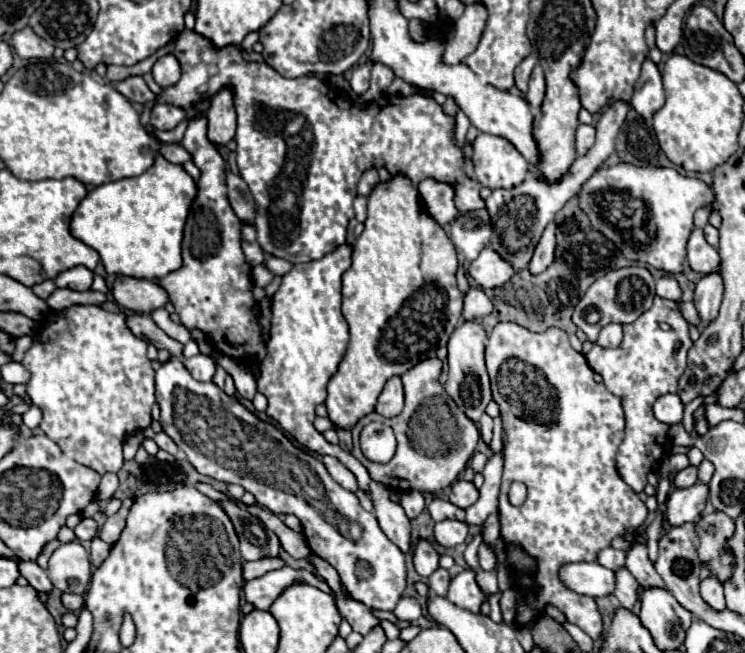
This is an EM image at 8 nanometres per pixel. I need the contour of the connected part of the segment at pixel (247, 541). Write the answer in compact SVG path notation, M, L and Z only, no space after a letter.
M219 499L217 501L223 511L227 513L227 517L231 519L237 537L241 541L241 555L247 561L257 561L263 557L275 557L281 549L279 539L273 531L265 529L263 523L253 517L249 511L241 509L235 499Z

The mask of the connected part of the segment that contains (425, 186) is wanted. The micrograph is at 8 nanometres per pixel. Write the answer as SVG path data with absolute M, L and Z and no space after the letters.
M421 181L417 187L421 203L431 219L435 219L441 227L453 223L457 217L457 209L453 203L455 191L447 183L439 181Z

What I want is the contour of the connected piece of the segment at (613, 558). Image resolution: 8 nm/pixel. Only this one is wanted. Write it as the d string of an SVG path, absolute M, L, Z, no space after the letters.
M607 547L607 549L603 549L601 553L599 553L599 563L603 565L603 567L607 567L607 569L621 569L621 567L625 567L625 557L627 557L627 553L625 551L617 551L617 549L613 549L613 547Z

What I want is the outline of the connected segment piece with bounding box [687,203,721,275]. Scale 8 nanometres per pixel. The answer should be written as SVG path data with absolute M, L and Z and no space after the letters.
M713 203L701 207L695 213L693 231L691 231L689 241L687 241L687 263L693 271L697 271L701 275L717 271L719 263L721 263L719 253L715 249L711 249L711 245L707 245L707 241L703 237L703 227L707 225L707 219L709 219L711 211L713 211Z

